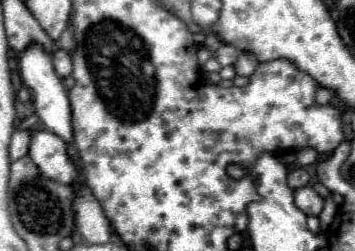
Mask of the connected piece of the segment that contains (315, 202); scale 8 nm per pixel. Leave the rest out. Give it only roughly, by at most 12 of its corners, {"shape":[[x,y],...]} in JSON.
{"shape":[[313,187],[295,191],[295,205],[305,215],[319,215],[325,199]]}

